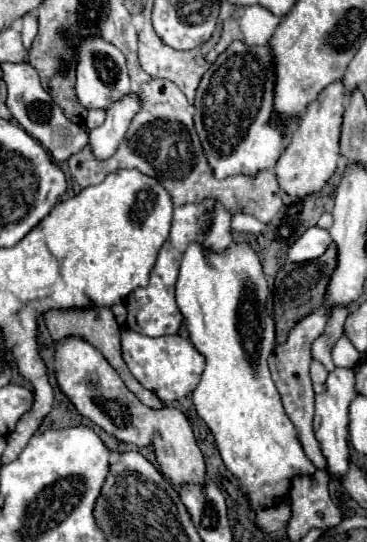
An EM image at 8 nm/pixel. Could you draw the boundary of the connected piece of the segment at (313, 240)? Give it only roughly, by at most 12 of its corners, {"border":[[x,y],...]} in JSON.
{"border":[[309,227],[287,251],[295,263],[321,257],[329,231]]}

